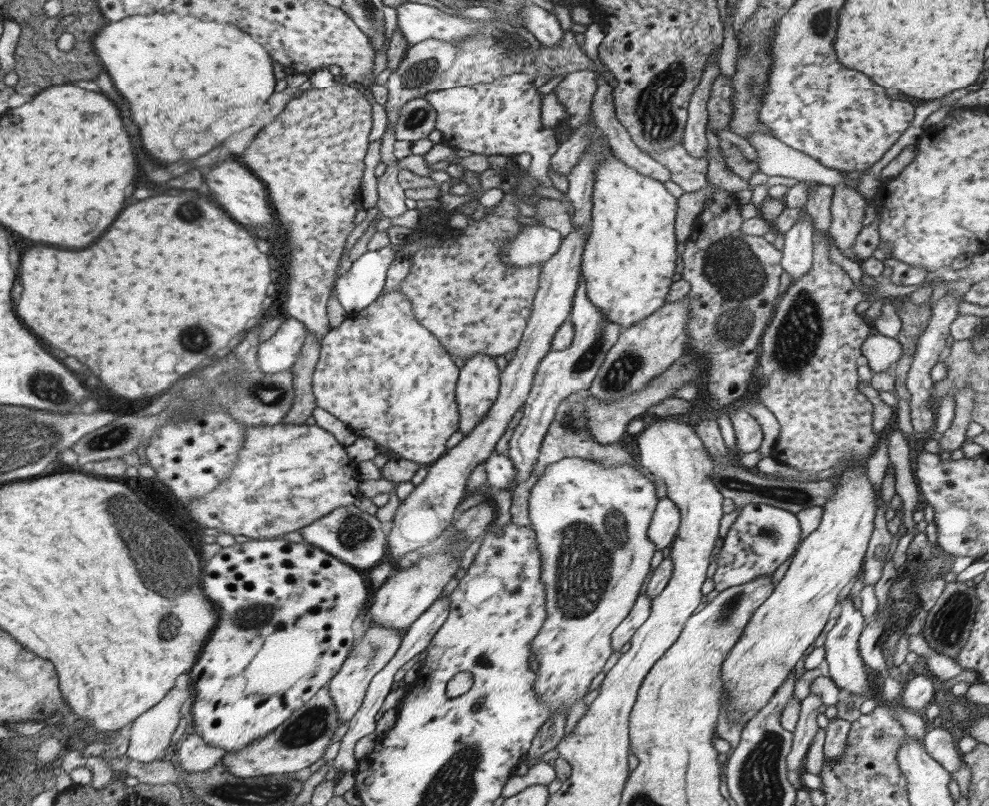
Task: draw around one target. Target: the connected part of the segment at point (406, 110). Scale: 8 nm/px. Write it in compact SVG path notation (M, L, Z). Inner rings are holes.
M415 98L405 102L400 108L395 120L396 140L416 142L428 138L435 129L437 112L428 104L425 98Z

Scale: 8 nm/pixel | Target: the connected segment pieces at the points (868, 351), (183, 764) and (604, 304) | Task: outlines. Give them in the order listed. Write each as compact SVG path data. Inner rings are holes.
M881 333L868 336L862 347L862 354L868 359L870 370L874 373L893 373L902 352L896 337L886 337Z
M194 732L181 740L178 749L179 766L188 774L203 774L220 764L226 753L222 747L208 746L205 740Z
M610 153L595 168L591 201L591 224L581 262L587 295L607 319L625 329L663 307L671 284L678 277L674 273L678 257L676 245L679 243L675 235L677 199L668 193L663 182L640 174L614 153Z

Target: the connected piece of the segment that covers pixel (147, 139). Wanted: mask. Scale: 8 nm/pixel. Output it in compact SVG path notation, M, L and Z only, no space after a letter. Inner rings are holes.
M176 14L130 16L128 20L109 22L104 26L96 34L94 48L114 86L128 100L144 148L150 156L166 162L178 162L182 158L194 160L232 134L246 130L254 122L258 108L275 92L277 80L270 54L263 44L254 42L232 24L204 22L196 16L180 18Z

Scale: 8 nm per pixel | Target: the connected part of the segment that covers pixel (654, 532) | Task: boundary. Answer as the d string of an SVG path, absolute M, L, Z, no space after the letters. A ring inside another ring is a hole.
M660 499L647 530L647 537L654 543L655 550L663 550L677 535L680 512L670 499Z

